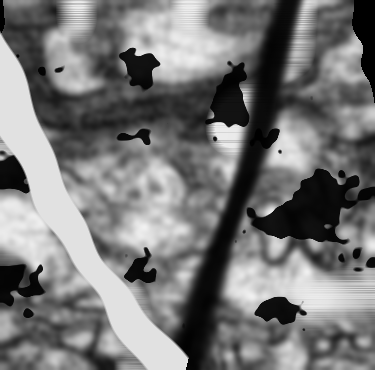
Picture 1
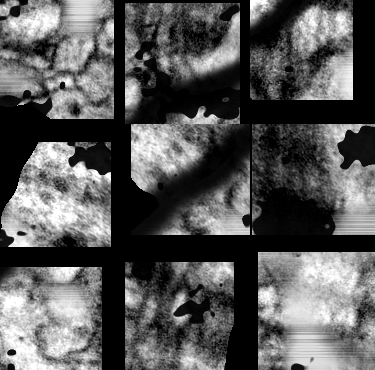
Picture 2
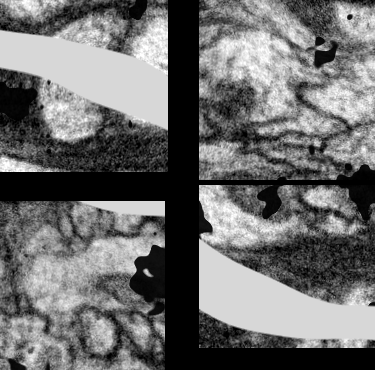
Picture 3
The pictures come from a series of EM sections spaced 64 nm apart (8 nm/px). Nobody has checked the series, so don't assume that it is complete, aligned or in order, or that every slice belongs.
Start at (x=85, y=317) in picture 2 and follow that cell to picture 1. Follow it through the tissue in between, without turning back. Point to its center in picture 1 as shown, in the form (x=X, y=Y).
(x=229, y=169)

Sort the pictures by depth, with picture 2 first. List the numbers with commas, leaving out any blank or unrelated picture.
2, 1, 3

